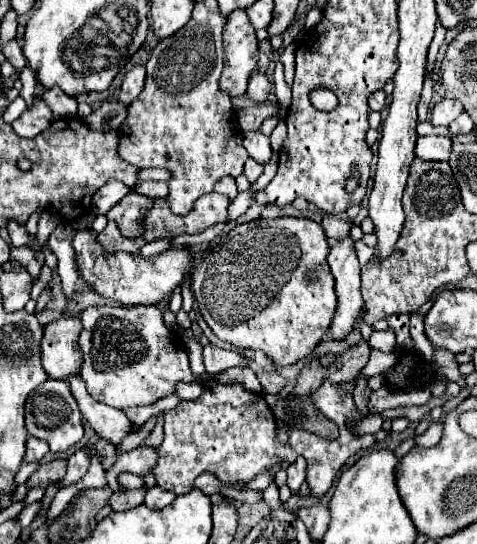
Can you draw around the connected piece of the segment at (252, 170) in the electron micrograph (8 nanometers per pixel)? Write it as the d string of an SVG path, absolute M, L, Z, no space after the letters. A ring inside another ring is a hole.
M249 159L249 161L245 163L245 175L247 175L247 179L249 179L251 183L255 183L261 173L263 173L263 165L261 165L261 163L255 163L253 159Z

